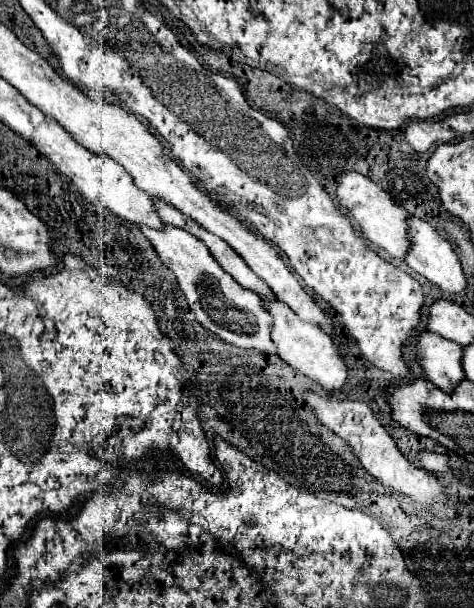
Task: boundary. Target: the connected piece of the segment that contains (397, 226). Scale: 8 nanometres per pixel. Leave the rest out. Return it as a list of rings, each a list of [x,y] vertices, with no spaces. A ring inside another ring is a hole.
[[[351,171],[345,173],[337,187],[337,199],[343,211],[359,225],[359,229],[365,233],[365,239],[385,249],[395,259],[405,259],[409,251],[409,213],[391,201],[391,197],[371,179]]]

